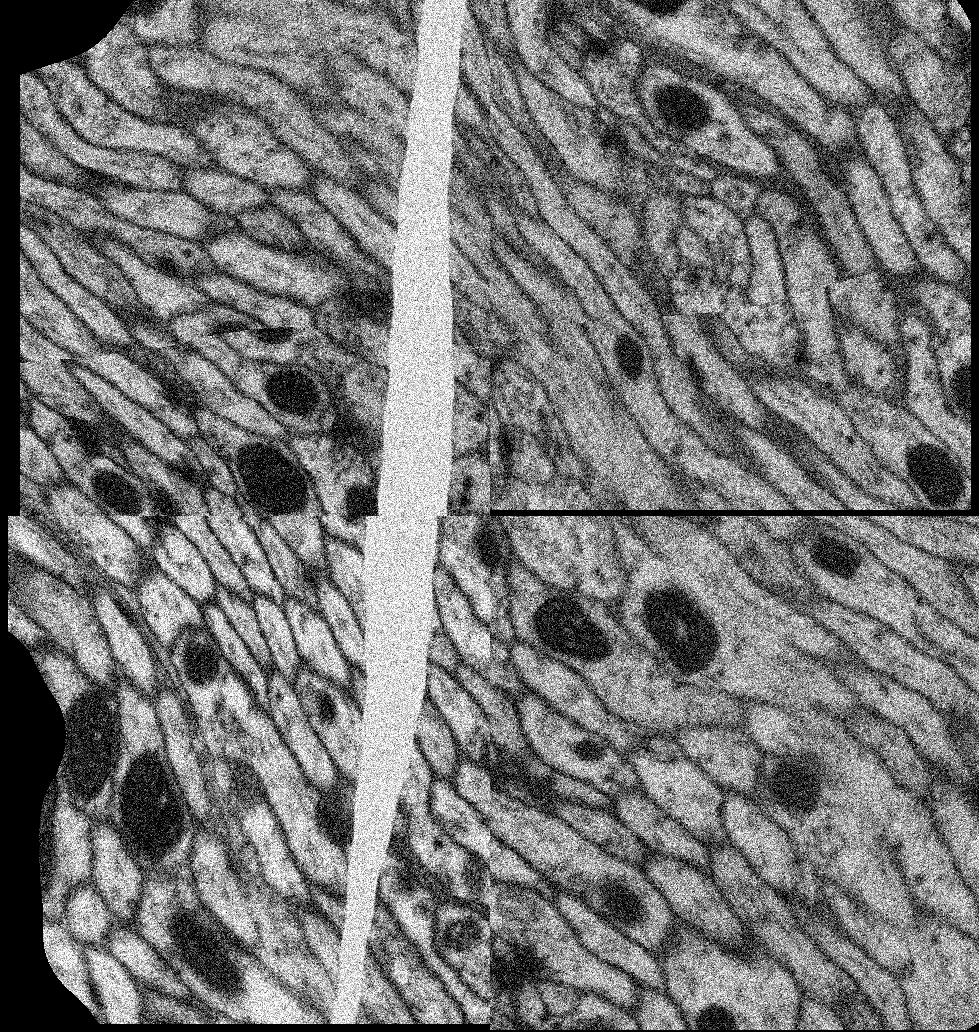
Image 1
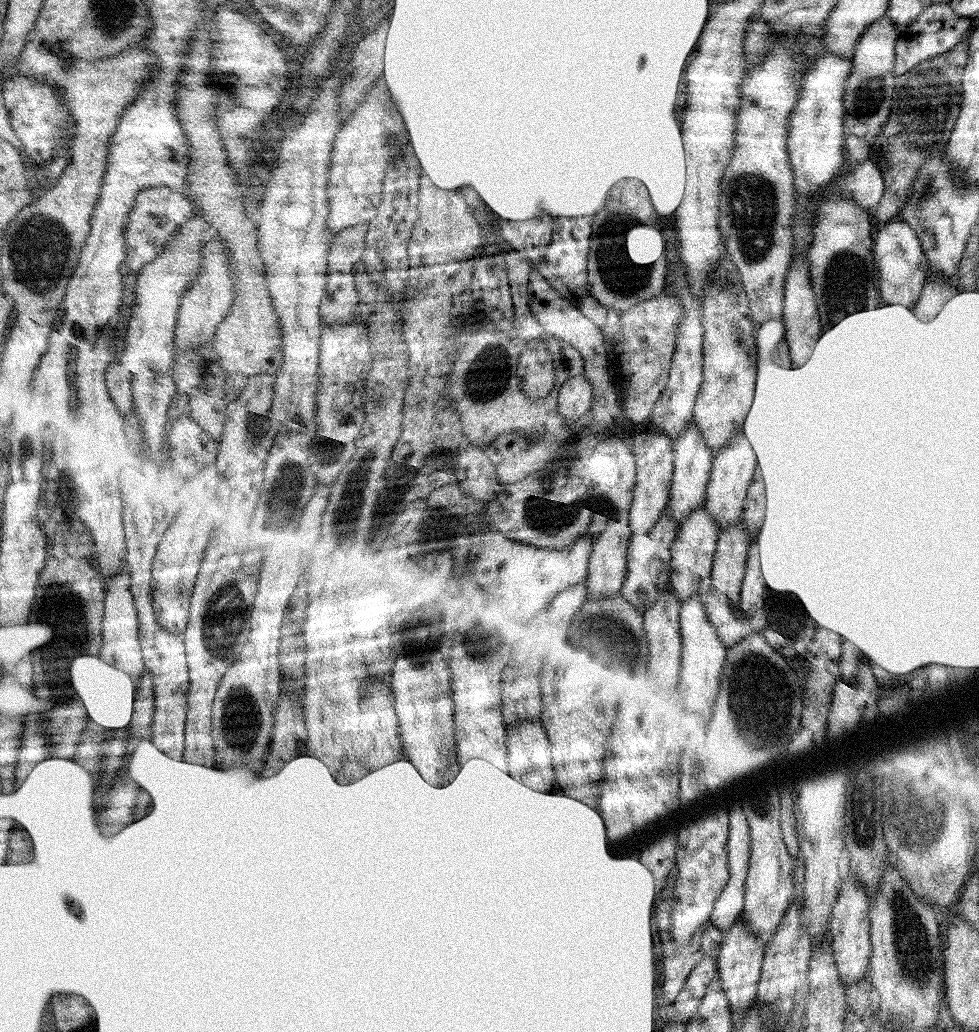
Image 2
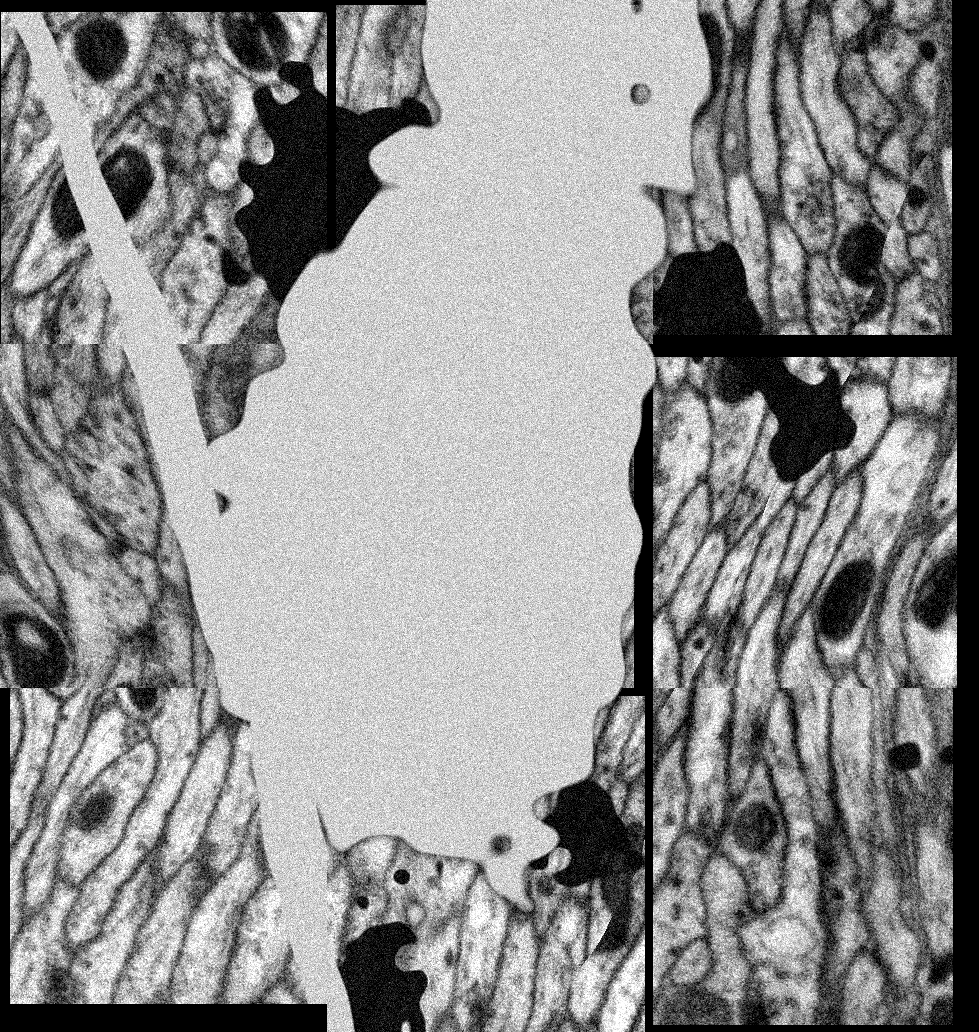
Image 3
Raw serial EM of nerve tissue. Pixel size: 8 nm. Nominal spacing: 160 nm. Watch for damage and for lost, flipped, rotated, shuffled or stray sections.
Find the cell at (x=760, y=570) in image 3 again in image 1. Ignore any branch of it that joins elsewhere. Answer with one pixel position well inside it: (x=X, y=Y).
(x=277, y=633)

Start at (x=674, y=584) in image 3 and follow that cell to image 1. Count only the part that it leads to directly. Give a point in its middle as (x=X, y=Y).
(x=353, y=574)

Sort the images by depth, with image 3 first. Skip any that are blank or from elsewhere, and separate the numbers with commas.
3, 1, 2

